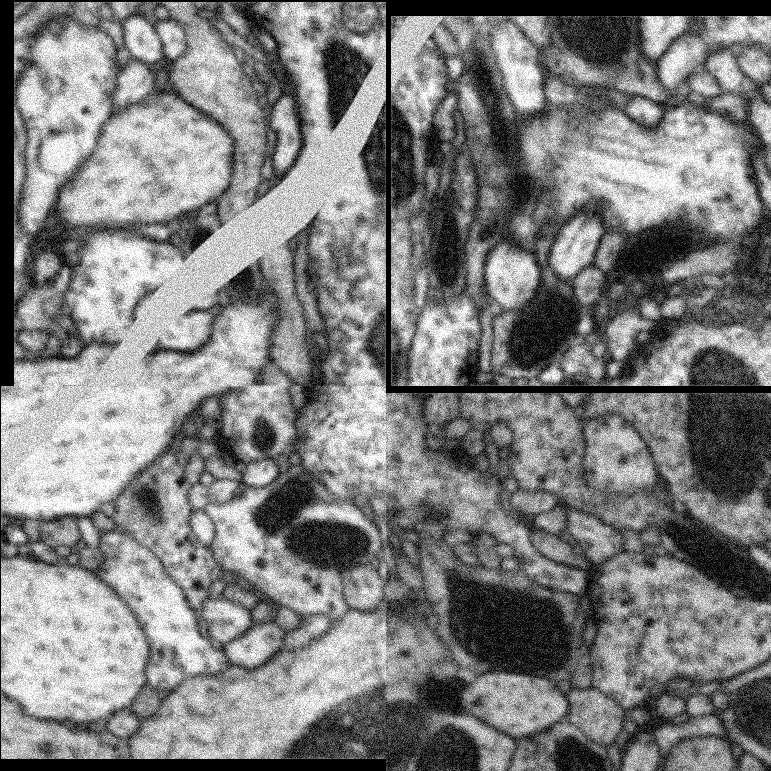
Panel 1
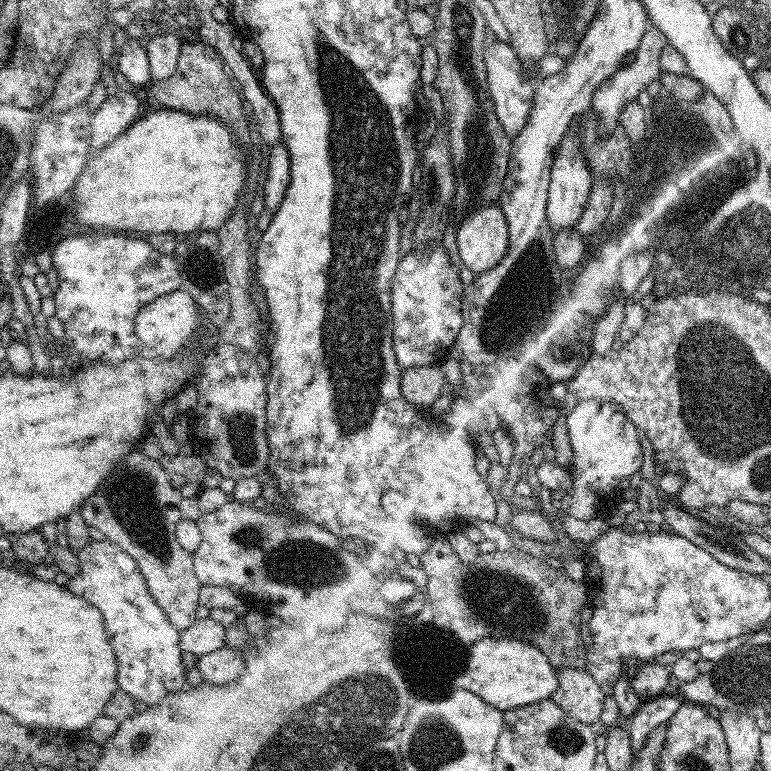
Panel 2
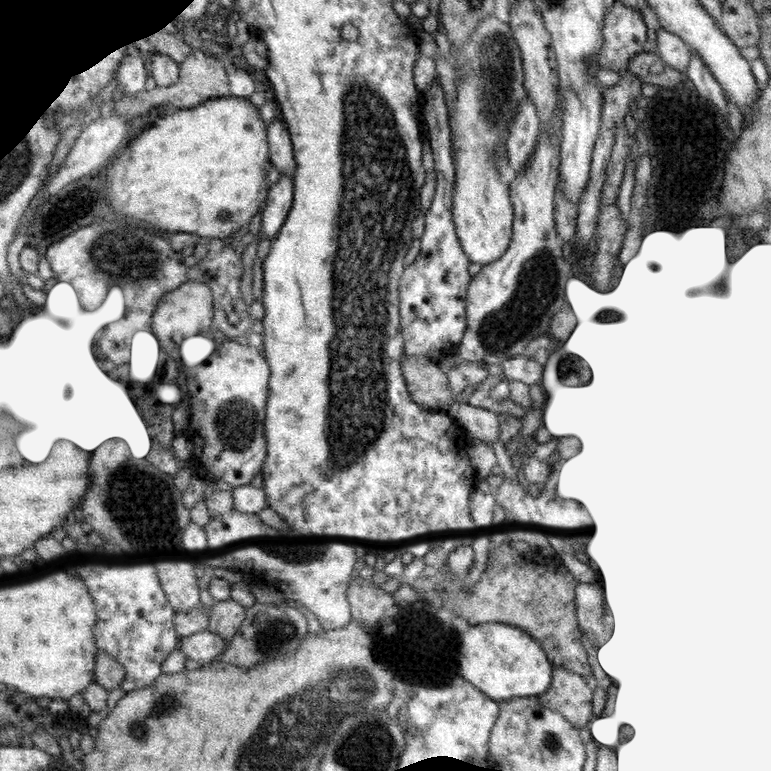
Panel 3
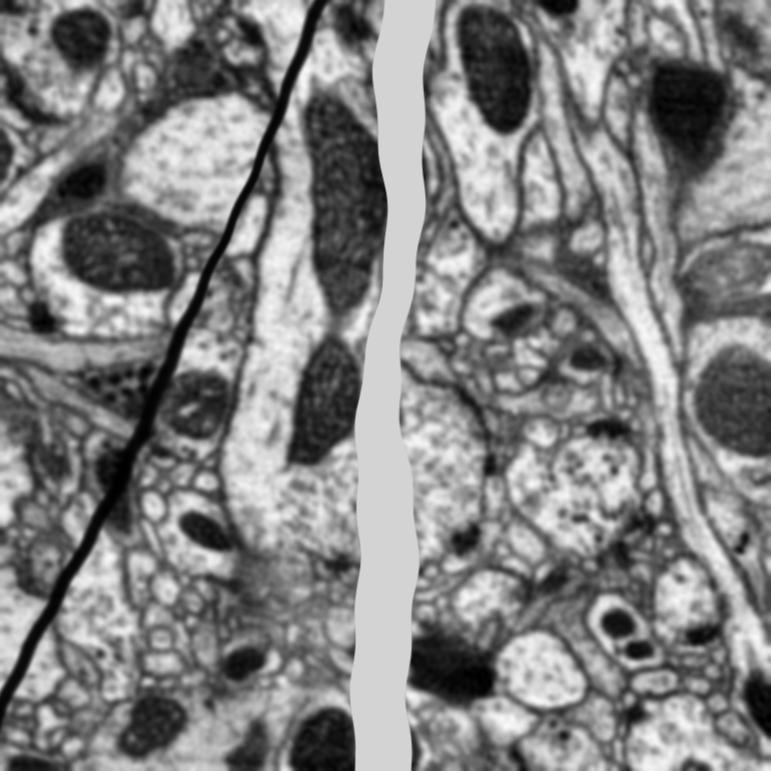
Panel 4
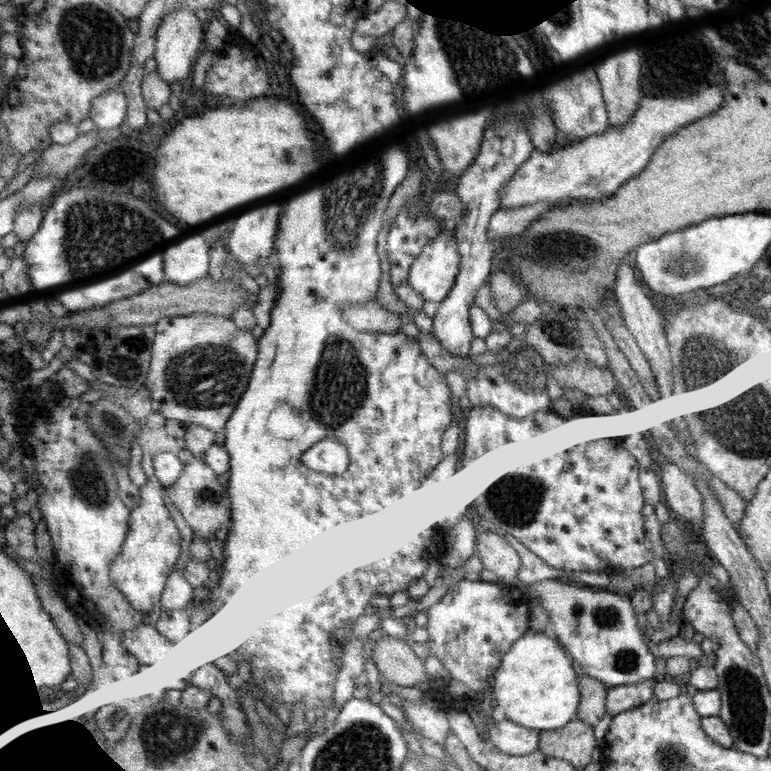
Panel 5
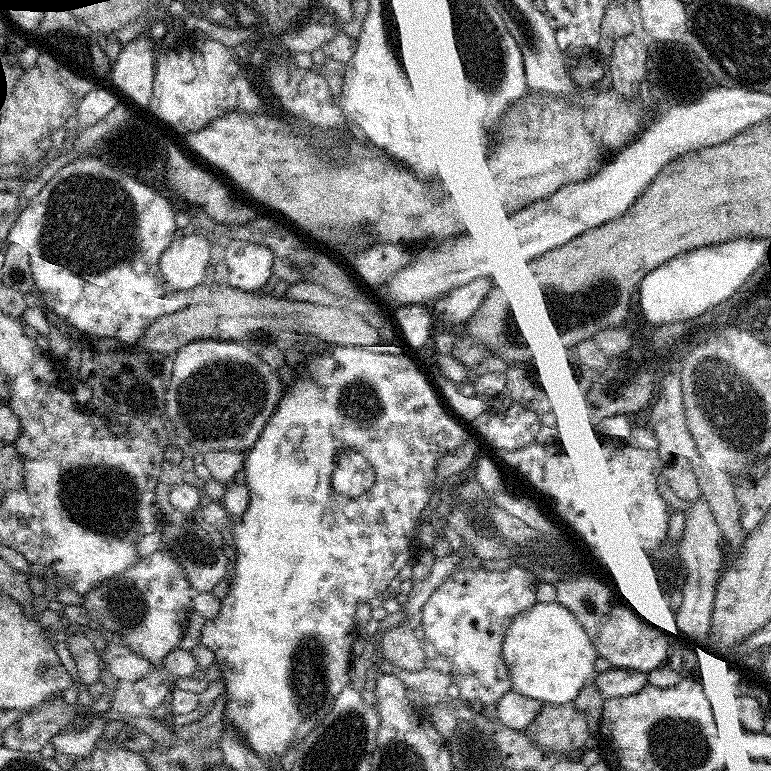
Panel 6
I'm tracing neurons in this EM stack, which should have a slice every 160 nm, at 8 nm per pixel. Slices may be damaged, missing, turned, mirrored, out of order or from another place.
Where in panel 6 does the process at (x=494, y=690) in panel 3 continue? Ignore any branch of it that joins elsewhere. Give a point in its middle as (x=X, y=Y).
(x=550, y=656)

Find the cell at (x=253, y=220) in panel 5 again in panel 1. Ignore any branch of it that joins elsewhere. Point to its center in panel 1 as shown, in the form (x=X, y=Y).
(x=284, y=121)

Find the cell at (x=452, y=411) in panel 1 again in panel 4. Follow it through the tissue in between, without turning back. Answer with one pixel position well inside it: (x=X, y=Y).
(x=425, y=359)

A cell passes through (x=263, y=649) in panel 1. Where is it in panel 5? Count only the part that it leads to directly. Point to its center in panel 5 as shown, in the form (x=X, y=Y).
(x=151, y=647)

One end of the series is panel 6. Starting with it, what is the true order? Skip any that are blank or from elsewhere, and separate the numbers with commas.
6, 5, 4, 3, 2, 1

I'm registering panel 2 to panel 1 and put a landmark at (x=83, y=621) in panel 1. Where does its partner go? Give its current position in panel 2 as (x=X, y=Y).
(x=69, y=634)

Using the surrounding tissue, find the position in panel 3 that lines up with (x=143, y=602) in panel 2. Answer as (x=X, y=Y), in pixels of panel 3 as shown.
(x=145, y=573)

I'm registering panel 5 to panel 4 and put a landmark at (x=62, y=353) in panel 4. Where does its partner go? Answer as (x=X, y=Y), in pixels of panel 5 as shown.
(x=54, y=315)

